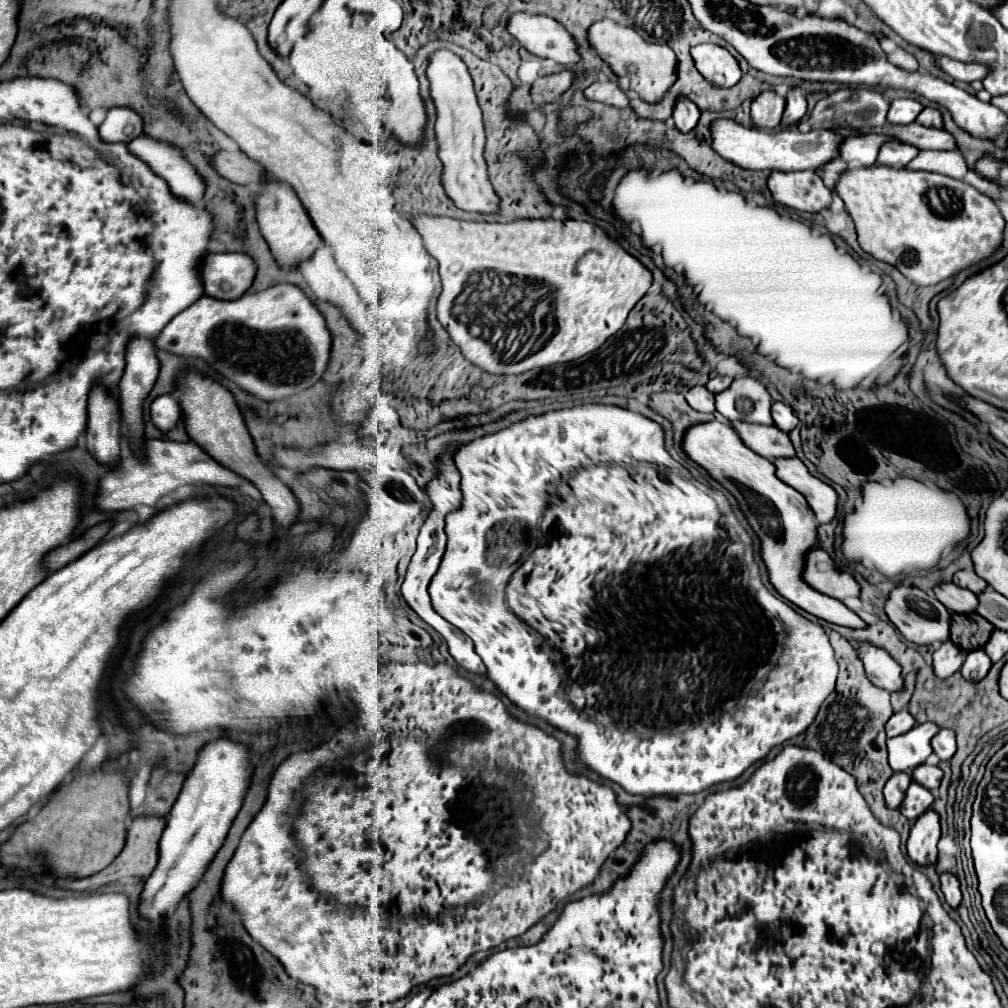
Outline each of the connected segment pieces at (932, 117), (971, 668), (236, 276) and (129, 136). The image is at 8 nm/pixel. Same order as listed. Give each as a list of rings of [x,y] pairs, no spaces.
[[[925,108],[919,114],[917,122],[923,126],[931,126],[931,128],[943,128],[943,118],[941,118],[941,112],[937,108]]]
[[[971,650],[969,656],[967,656],[965,662],[963,662],[961,674],[963,674],[963,678],[967,678],[967,680],[981,680],[981,678],[987,676],[989,668],[991,668],[989,656],[987,656],[983,650]]]
[[[209,252],[203,256],[199,272],[207,296],[231,300],[247,292],[255,278],[255,264],[247,254]]]
[[[113,108],[107,112],[105,122],[99,126],[99,138],[103,142],[131,142],[143,134],[143,120],[135,110]]]

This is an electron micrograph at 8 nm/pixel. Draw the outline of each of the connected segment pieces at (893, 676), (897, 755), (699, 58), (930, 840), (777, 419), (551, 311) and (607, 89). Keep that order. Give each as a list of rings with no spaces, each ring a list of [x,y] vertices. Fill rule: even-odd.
[[[853,642],[857,658],[863,662],[867,678],[889,692],[903,688],[901,678],[901,666],[889,656],[889,652],[881,646],[875,646],[871,642]]]
[[[923,722],[913,726],[907,734],[887,740],[889,764],[895,772],[913,770],[923,764],[931,754],[931,738],[939,732],[939,726],[933,722]]]
[[[709,42],[707,44],[699,44],[699,46],[691,48],[691,56],[695,60],[695,68],[713,86],[731,88],[743,76],[737,60],[723,46],[709,44]]]
[[[927,810],[911,826],[911,834],[907,840],[909,858],[917,864],[923,864],[923,866],[935,864],[937,862],[939,836],[941,836],[939,814],[935,810]]]
[[[773,402],[773,406],[771,406],[771,418],[773,418],[773,424],[779,430],[783,430],[783,432],[791,432],[799,424],[799,420],[793,414],[791,406],[783,404],[783,402]]]
[[[421,214],[411,220],[417,232],[423,236],[427,252],[439,262],[439,276],[443,282],[443,292],[437,300],[437,318],[451,334],[453,342],[461,348],[463,356],[475,366],[491,374],[523,374],[533,368],[545,368],[551,364],[563,364],[577,360],[593,350],[601,348],[613,334],[617,334],[631,308],[647,294],[651,286],[651,272],[633,256],[629,256],[615,240],[611,240],[601,228],[581,222],[581,220],[513,220],[513,222],[465,222],[445,216]]]
[[[595,82],[585,90],[585,96],[589,100],[597,100],[615,108],[625,108],[629,106],[627,94],[615,84],[615,82]]]

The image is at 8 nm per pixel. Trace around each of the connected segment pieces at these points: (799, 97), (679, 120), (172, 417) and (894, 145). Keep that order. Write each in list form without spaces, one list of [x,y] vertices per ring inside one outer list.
[[[797,86],[789,88],[787,96],[785,96],[785,112],[783,112],[783,120],[781,124],[793,124],[797,120],[801,120],[807,112],[807,102],[805,102],[805,92]]]
[[[679,98],[673,108],[673,120],[681,132],[691,132],[699,122],[699,108],[691,100]]]
[[[163,394],[163,396],[157,396],[153,402],[151,402],[151,420],[153,424],[167,432],[173,428],[173,424],[181,418],[181,408],[179,408],[179,402],[171,396],[171,394]]]
[[[889,140],[881,146],[879,156],[877,156],[877,164],[907,166],[917,154],[919,154],[919,148],[905,144],[905,142],[899,142],[899,140]]]

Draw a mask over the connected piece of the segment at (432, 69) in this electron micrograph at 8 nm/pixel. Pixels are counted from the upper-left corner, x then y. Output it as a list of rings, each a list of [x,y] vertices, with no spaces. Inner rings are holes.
[[[435,50],[429,56],[429,66],[425,74],[429,80],[429,96],[437,110],[435,136],[439,142],[439,158],[443,162],[441,182],[447,196],[455,202],[457,208],[465,212],[497,214],[501,198],[493,190],[491,180],[487,176],[487,162],[483,158],[483,148],[485,148],[483,118],[467,66],[453,52]]]

